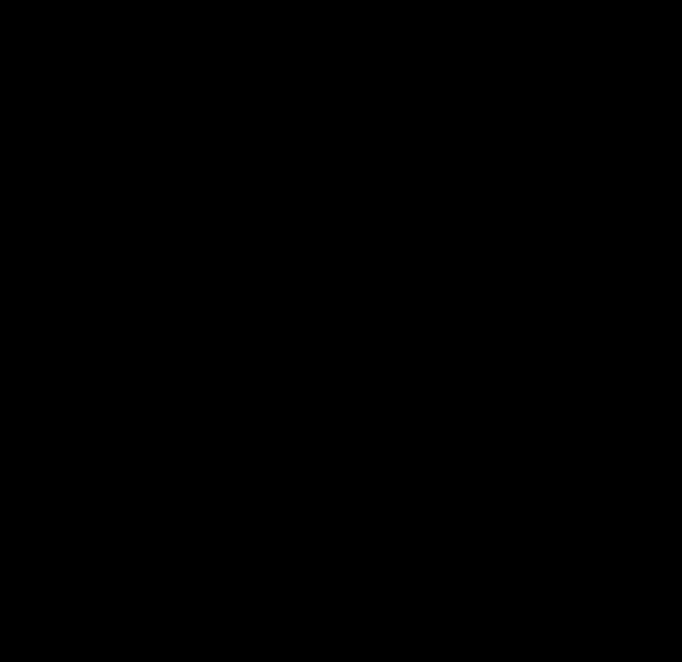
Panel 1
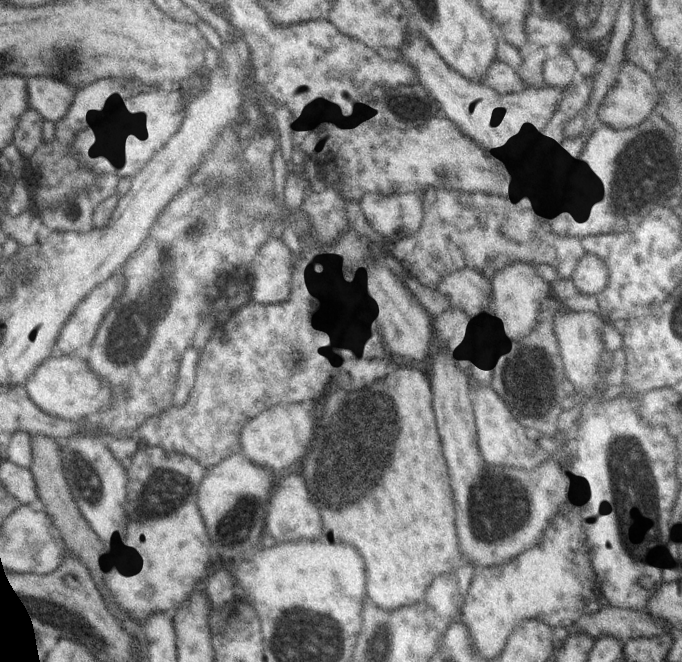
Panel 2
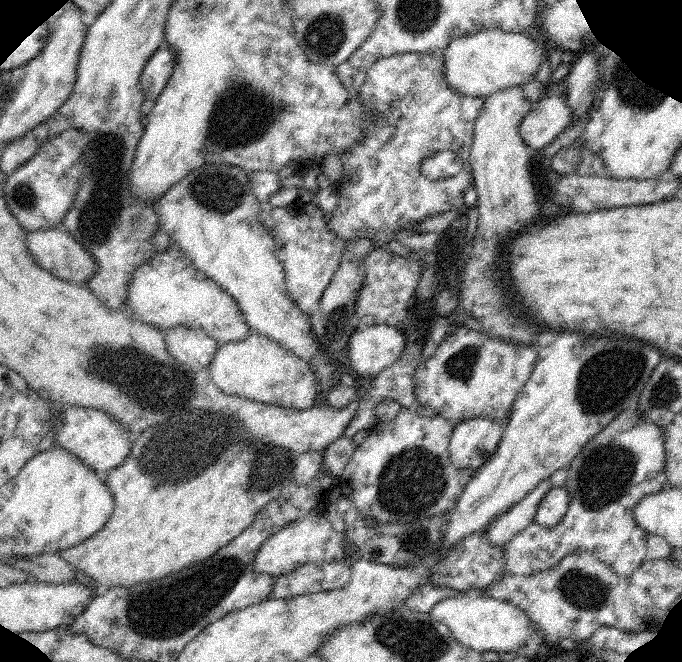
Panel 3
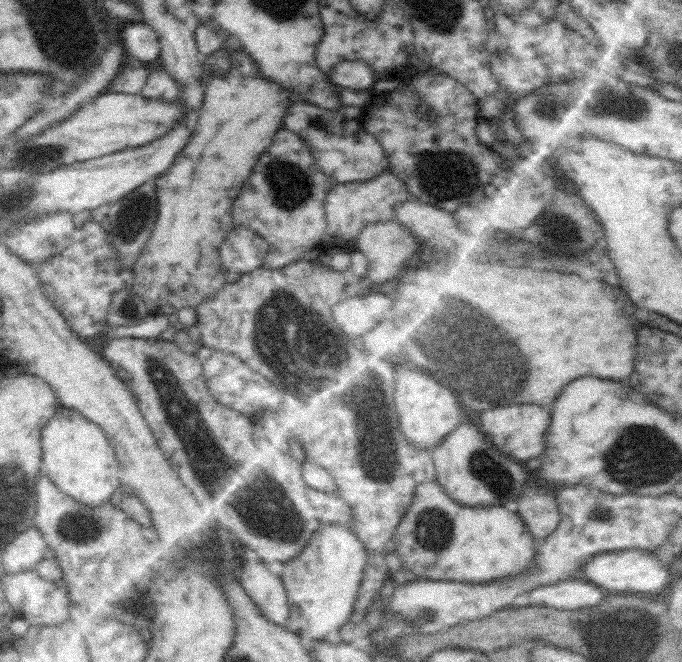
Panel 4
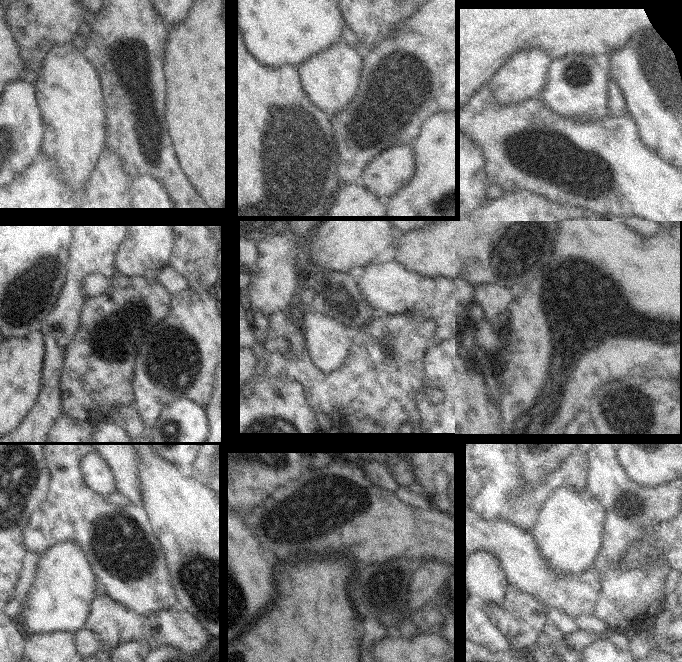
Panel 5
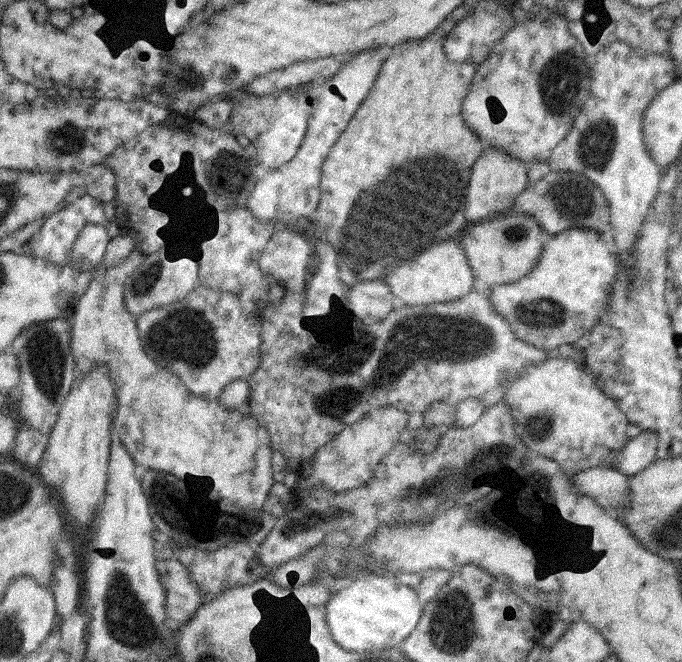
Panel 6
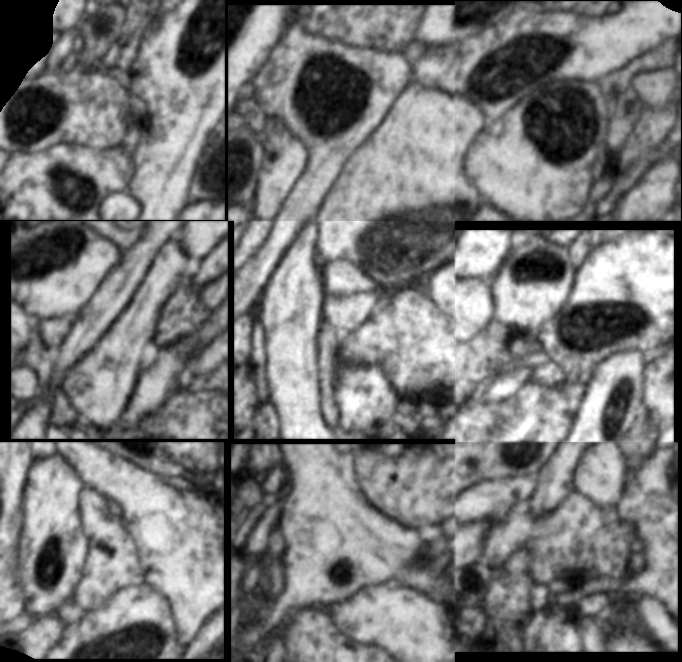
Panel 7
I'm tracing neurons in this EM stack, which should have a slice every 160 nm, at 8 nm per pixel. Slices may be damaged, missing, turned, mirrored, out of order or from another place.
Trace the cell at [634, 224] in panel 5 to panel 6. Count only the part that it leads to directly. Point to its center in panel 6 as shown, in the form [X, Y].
[641, 452]

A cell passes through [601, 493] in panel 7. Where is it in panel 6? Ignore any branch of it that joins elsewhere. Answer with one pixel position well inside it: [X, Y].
[563, 416]

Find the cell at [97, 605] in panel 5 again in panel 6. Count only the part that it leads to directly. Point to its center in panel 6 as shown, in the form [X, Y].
[6, 368]

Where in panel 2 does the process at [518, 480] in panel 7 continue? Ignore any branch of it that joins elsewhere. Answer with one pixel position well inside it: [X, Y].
[79, 330]

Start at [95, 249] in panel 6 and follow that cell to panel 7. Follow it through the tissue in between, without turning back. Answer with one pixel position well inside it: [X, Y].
[120, 211]

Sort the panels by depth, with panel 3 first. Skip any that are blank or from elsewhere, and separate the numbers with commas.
3, 5, 6, 4, 2, 7

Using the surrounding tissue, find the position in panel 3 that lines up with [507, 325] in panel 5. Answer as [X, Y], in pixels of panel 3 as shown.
[290, 170]

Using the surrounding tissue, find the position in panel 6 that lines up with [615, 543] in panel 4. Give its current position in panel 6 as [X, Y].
[628, 139]

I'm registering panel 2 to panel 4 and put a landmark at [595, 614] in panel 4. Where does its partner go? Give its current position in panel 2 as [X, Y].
[146, 658]

